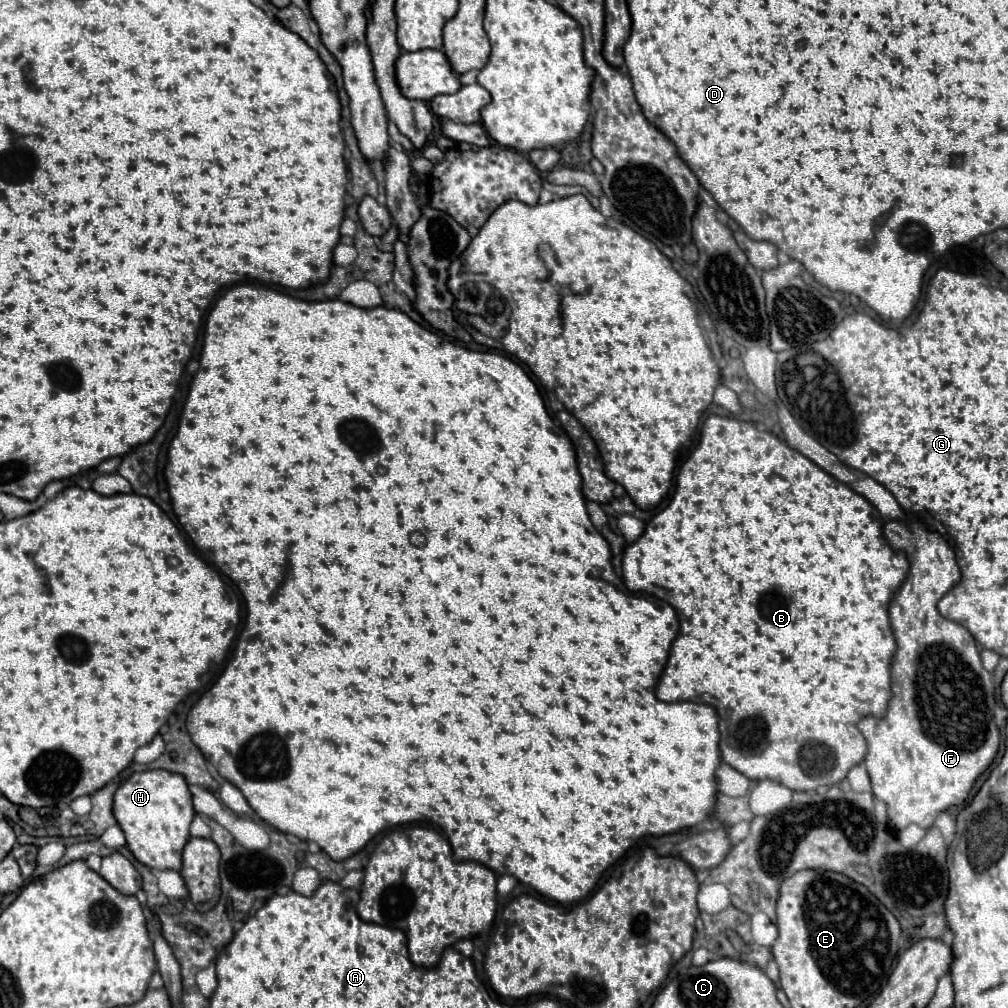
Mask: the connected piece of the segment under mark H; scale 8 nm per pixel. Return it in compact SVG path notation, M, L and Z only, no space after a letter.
M147 770L131 774L115 792L113 816L121 826L127 848L141 864L157 870L179 870L181 850L189 840L189 824L195 816L191 792L181 774Z

